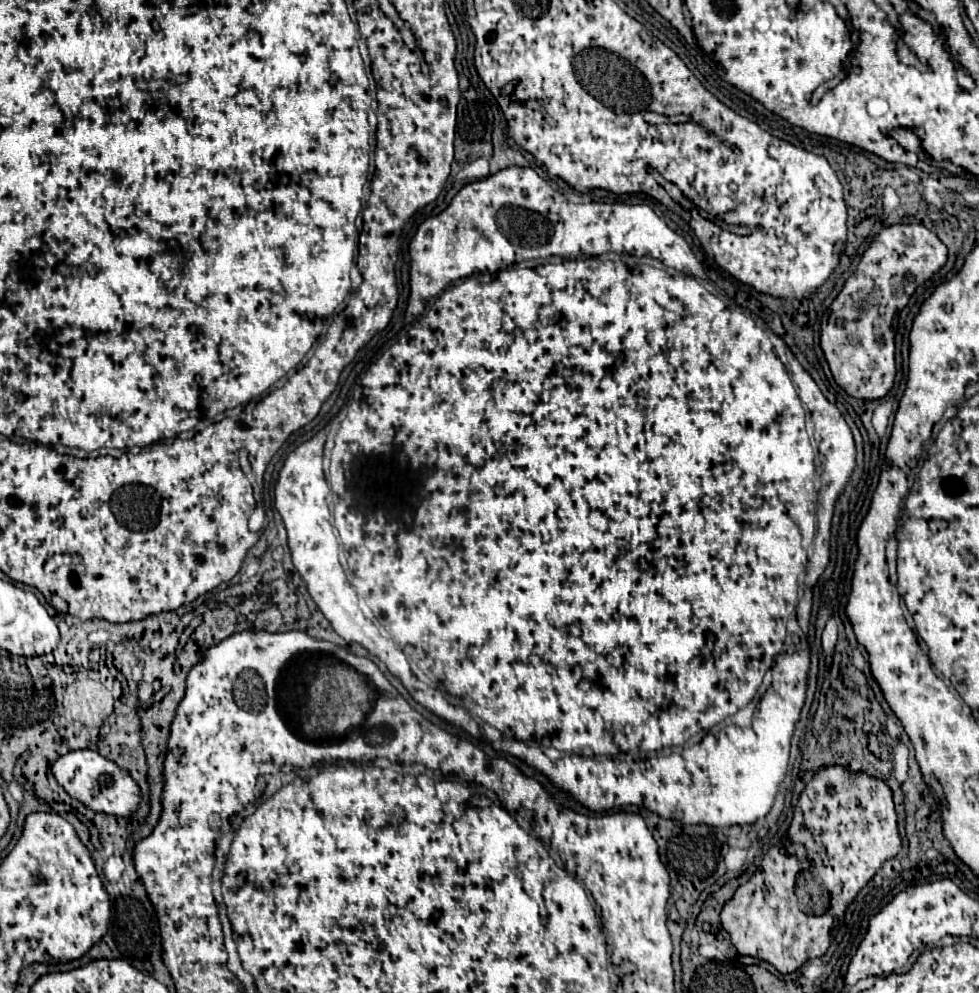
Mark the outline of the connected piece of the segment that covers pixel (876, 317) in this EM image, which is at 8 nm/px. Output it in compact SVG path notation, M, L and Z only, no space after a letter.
M893 224L893 226L883 228L883 230L873 238L873 242L871 242L869 248L865 250L865 254L863 254L863 258L861 258L857 270L847 278L843 290L841 290L839 296L833 300L833 304L831 304L831 316L829 316L827 324L825 324L823 330L821 330L821 350L823 350L823 354L825 354L827 362L829 362L831 374L833 374L833 378L835 378L835 382L837 382L849 396L853 396L853 398L863 398L863 400L879 400L879 398L883 398L883 396L893 388L893 382L895 382L895 332L891 330L891 318L893 318L893 314L895 314L895 310L897 310L899 306L905 306L905 304L909 302L909 298L911 298L911 294L915 292L915 288L921 286L927 278L931 278L945 262L947 262L947 248L945 248L945 244L943 244L931 230L927 230L927 228L921 226L921 224Z

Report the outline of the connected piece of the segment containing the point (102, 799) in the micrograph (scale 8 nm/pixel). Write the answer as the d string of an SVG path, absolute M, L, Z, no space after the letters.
M73 750L73 752L61 756L53 764L51 770L53 770L55 780L65 788L65 792L71 798L83 802L87 808L91 808L95 812L129 818L129 816L133 816L133 812L137 810L137 806L141 802L139 788L133 782L133 778L125 770L121 770L117 764L105 760L103 756L99 756L93 750Z

